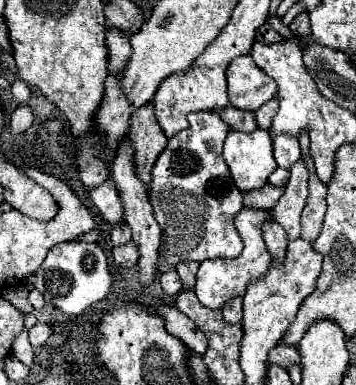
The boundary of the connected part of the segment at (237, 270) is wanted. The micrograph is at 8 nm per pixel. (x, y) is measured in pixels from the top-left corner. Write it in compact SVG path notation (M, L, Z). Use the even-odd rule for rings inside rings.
M242 209L236 215L236 229L244 241L244 251L238 259L210 259L210 261L200 263L198 283L194 287L194 293L202 305L206 305L210 309L222 309L228 299L242 297L246 291L246 285L252 279L262 277L266 273L266 269L269 269L269 254L264 254L262 236L262 221L266 219L266 215L268 215L268 211L260 211L260 209Z

